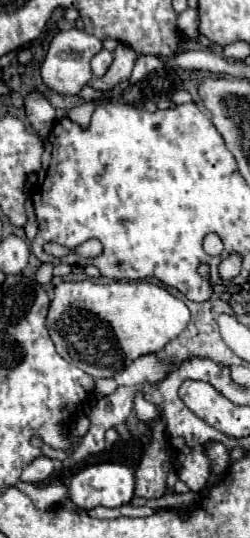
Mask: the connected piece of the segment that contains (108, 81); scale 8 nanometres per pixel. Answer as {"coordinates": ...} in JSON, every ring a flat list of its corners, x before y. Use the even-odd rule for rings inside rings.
{"coordinates":[[119,43,117,49,113,51,113,63,109,67,109,71,101,77,101,79,93,79,91,85,97,87,97,89,113,89,117,83,121,81,127,81,131,71,133,71,133,65,137,61,137,51,133,47,129,47,127,43]]}

